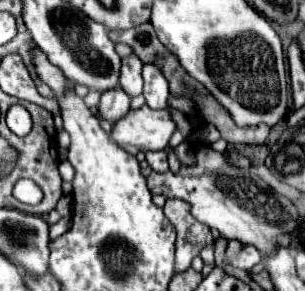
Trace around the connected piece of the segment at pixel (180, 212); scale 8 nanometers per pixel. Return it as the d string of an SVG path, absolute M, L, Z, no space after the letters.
M167 199L163 211L177 231L177 251L175 251L175 273L183 273L191 267L191 261L201 253L203 247L213 245L215 239L207 225L195 221L191 215L191 205L179 199Z

